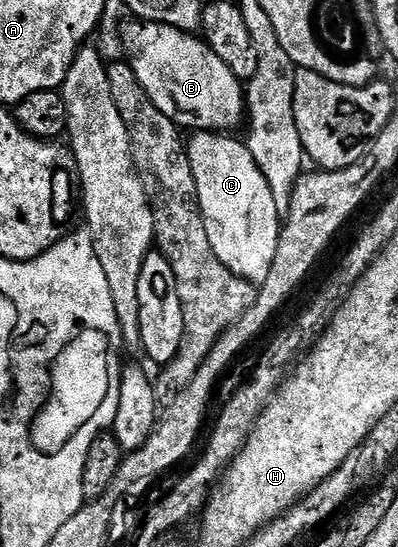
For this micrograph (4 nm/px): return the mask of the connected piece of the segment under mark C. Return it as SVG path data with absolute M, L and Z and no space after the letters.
M197 132L191 138L193 139L188 139L187 142L187 153L197 181L197 203L205 218L207 240L211 240L215 256L219 256L223 265L238 278L250 284L265 282L271 272L271 264L275 260L275 252L281 239L283 214L276 208L275 198L264 174L260 172L246 143L241 140L236 142L228 133Z

